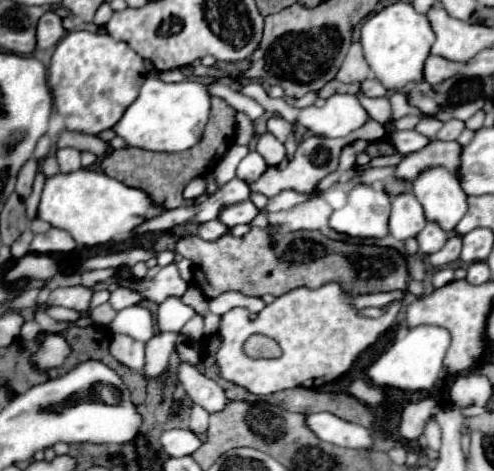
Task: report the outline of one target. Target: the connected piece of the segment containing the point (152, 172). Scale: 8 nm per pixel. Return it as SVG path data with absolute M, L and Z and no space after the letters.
M213 96L211 116L205 126L203 138L199 140L197 146L177 154L161 154L161 152L149 152L141 148L117 148L101 158L101 170L107 176L117 178L125 186L145 190L153 198L153 204L165 210L177 208L177 206L183 206L181 192L185 184L195 176L209 174L209 170L213 170L215 164L221 160L221 156L229 150L229 146L233 144L233 128L235 128L235 108L231 108L225 100Z

